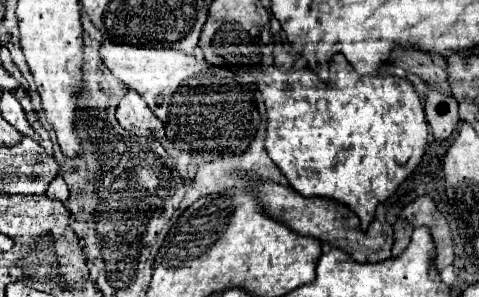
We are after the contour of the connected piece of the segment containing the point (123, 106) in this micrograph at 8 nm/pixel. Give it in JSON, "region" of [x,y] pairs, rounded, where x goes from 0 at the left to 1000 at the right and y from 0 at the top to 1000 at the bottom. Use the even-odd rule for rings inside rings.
{"region":[[[276,303],[263,310],[263,323],[246,350],[242,397],[259,438],[280,444],[284,458],[317,458],[317,465],[342,458],[342,424],[305,357],[301,330],[288,323],[288,310]]]}

